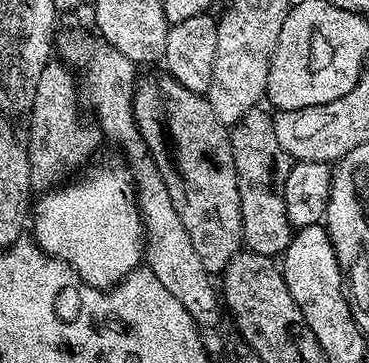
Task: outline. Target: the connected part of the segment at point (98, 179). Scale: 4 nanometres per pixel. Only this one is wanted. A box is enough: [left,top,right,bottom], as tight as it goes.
[32,167,144,287]

